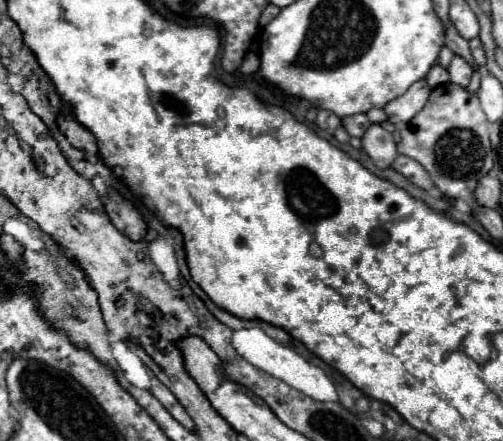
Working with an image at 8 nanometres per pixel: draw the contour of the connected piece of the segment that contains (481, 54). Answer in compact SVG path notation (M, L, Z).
M471 39L471 53L473 53L475 63L477 63L477 65L481 65L481 67L485 67L487 57L485 57L485 51L483 51L483 45L481 45L481 41L479 41L479 39Z

